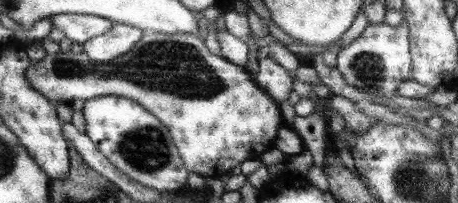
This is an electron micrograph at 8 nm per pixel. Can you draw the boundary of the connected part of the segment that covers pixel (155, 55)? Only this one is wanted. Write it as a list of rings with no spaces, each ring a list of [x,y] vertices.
[[[144,32],[143,37],[131,51],[122,57],[115,58],[107,65],[95,63],[85,52],[74,53],[60,50],[59,53],[46,54],[41,62],[29,66],[27,76],[29,83],[32,83],[37,91],[48,96],[54,103],[71,103],[74,99],[90,100],[112,95],[136,100],[142,105],[141,107],[147,108],[167,126],[185,167],[191,173],[207,177],[219,178],[222,174],[230,173],[233,167],[242,164],[246,159],[259,159],[262,153],[273,147],[278,129],[284,125],[297,132],[300,139],[305,141],[305,149],[311,153],[314,164],[322,167],[326,152],[328,119],[337,117],[345,120],[344,130],[333,137],[339,158],[348,169],[353,171],[353,174],[361,178],[366,187],[369,186],[355,169],[353,156],[348,149],[348,141],[353,132],[365,132],[379,119],[364,115],[359,103],[334,94],[327,99],[324,115],[315,115],[315,113],[308,117],[296,115],[293,122],[288,124],[282,117],[280,104],[256,82],[254,76],[245,67],[234,64],[232,60],[225,59],[224,56],[209,52],[197,34]]]

